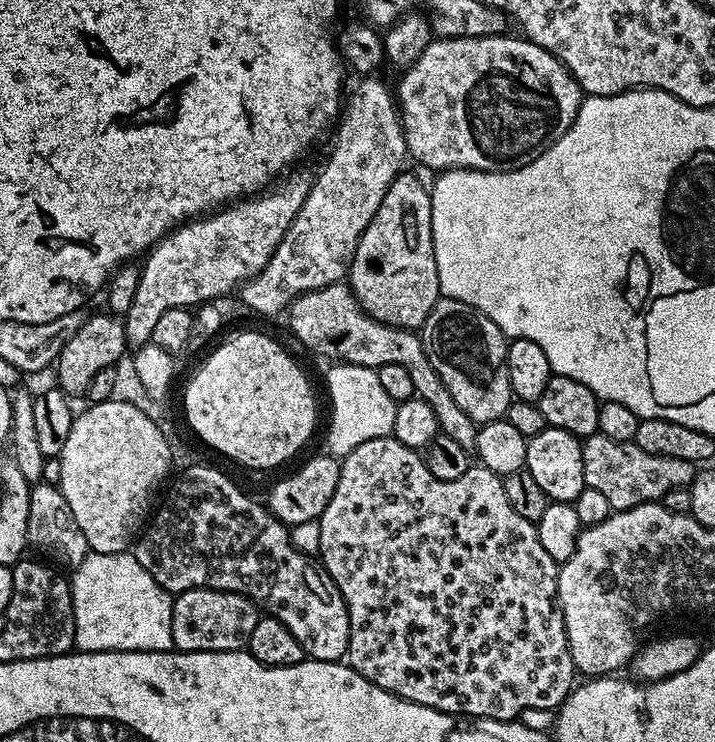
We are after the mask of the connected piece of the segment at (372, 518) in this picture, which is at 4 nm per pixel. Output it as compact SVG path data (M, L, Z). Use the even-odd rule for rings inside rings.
M391 434L370 438L370 442L354 446L354 450L350 450L350 454L340 460L338 486L334 486L334 498L330 498L326 510L322 510L318 527L319 563L338 586L350 618L346 663L362 674L362 678L404 700L447 712L453 718L476 716L477 721L515 720L527 707L556 710L564 703L574 687L574 669L562 610L556 603L558 565L554 558L550 558L550 554L546 554L542 542L538 542L535 523L522 518L522 514L517 514L514 506L510 506L501 476L482 466L473 466L466 470L466 474L462 474L462 478L454 478L454 482L442 482L442 478L434 478L434 474L426 470L424 457L417 449L402 446L402 442L398 442Z

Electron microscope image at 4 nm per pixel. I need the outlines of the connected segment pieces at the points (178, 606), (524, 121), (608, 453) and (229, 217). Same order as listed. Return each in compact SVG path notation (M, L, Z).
M191 588L172 601L172 646L178 652L238 652L247 649L261 609L241 592Z
M510 35L433 38L426 50L422 50L420 57L403 69L404 78L400 82L400 92L398 88L398 107L404 126L404 137L407 140L408 155L413 161L416 159L418 163L425 164L428 168L436 168L435 170L469 168L479 172L513 172L534 162L534 158L546 154L546 150L550 150L550 146L554 146L554 142L558 142L558 138L562 138L562 134L570 130L581 102L586 99L585 92L580 89L580 83L570 75L568 67L561 60L554 58L554 54L542 50L542 46L519 35Z
M597 434L587 437L583 441L582 470L587 487L599 490L610 501L613 510L624 512L639 504L651 504L663 501L664 496L671 488L687 488L698 475L697 465L686 462L682 458L662 458L654 454L646 454L635 442L623 444L611 438Z
M311 171L300 172L290 177L280 192L268 190L203 218L193 218L153 244L143 257L134 300L122 316L128 348L135 350L152 343L154 326L166 310L199 306L205 300L235 293L255 278L278 250L278 242L282 242L298 210L302 210L313 179Z

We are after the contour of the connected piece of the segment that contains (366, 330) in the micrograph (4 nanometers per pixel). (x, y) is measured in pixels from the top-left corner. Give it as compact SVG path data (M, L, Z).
M344 282L302 294L293 304L288 305L287 316L293 334L306 347L313 348L324 356L333 356L333 361L375 369L386 366L387 363L404 366L416 387L415 395L428 401L428 405L434 410L441 433L454 438L454 442L458 442L462 450L475 453L478 425L470 418L470 414L466 414L466 410L462 410L462 406L458 406L458 402L454 402L450 390L446 390L446 382L442 382L442 378L438 378L438 370L430 366L430 358L426 358L424 344L415 331L395 328L375 320L356 301L351 287Z

